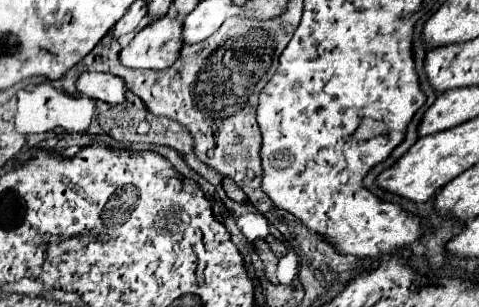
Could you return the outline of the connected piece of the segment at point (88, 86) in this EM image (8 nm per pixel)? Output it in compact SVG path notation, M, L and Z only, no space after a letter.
M82 73L76 81L76 87L82 95L96 99L96 101L106 101L106 103L122 103L126 99L126 83L122 77L110 75L110 73Z

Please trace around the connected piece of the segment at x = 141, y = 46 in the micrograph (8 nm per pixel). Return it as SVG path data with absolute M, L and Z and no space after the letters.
M168 15L146 25L120 51L120 65L132 69L166 69L182 49L182 21Z

